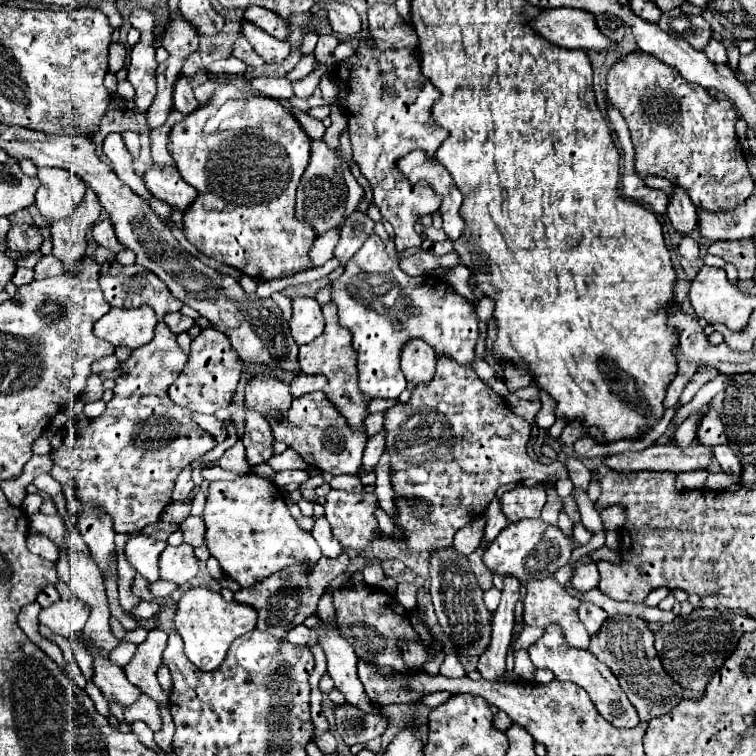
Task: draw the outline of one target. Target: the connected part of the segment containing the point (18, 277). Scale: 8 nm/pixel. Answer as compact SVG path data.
M18 268L16 274L14 274L14 278L12 278L12 282L14 282L16 286L30 284L32 280L34 280L34 272L32 272L32 268Z

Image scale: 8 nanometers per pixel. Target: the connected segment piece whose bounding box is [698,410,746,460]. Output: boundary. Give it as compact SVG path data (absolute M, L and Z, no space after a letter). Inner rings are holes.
M708 410L706 416L700 420L700 424L698 424L698 440L704 446L708 446L708 448L714 448L714 446L720 446L720 444L728 444L728 446L736 448L736 454L738 454L740 460L746 458L744 454L738 452L738 446L734 446L734 444L728 442L726 434L724 434L724 424L722 424L720 416L714 410Z

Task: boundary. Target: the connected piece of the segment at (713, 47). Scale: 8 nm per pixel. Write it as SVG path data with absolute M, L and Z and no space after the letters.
M714 38L710 40L710 44L708 44L708 48L704 50L704 54L706 54L708 60L714 62L714 64L728 64L728 56L726 56L724 44L718 42L718 40L714 40Z

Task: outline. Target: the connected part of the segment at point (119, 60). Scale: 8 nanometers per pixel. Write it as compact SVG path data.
M116 42L110 46L110 72L118 74L124 68L124 60L126 60L126 48Z

